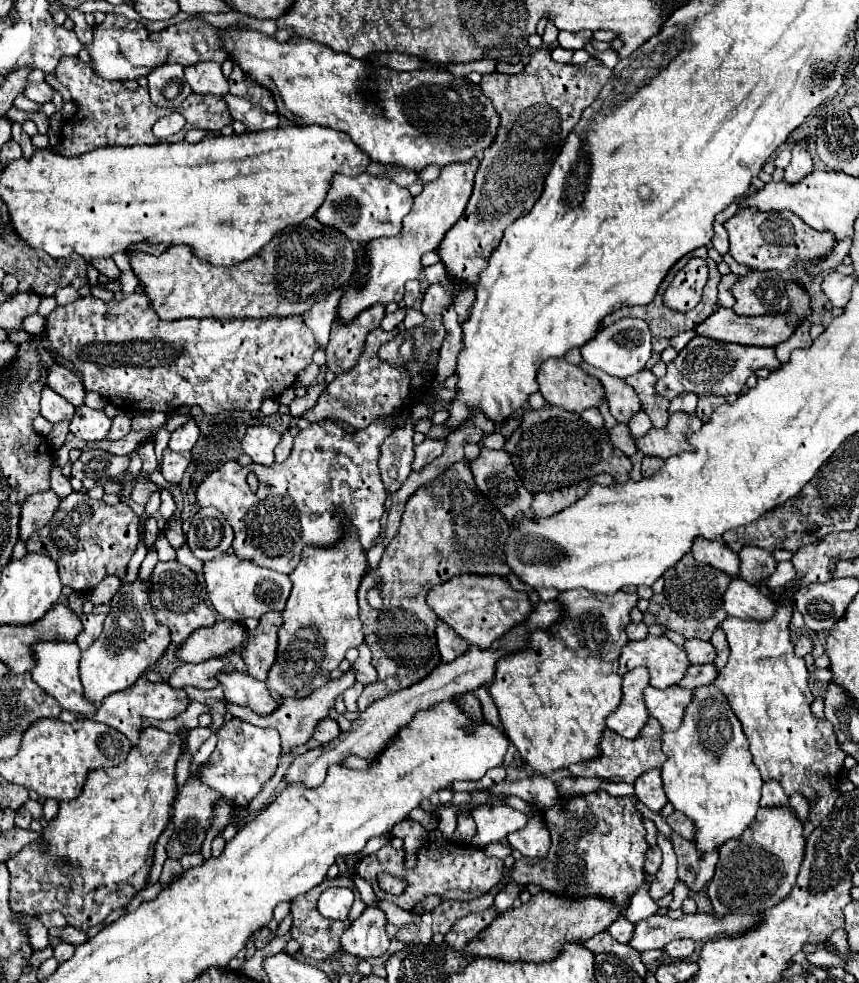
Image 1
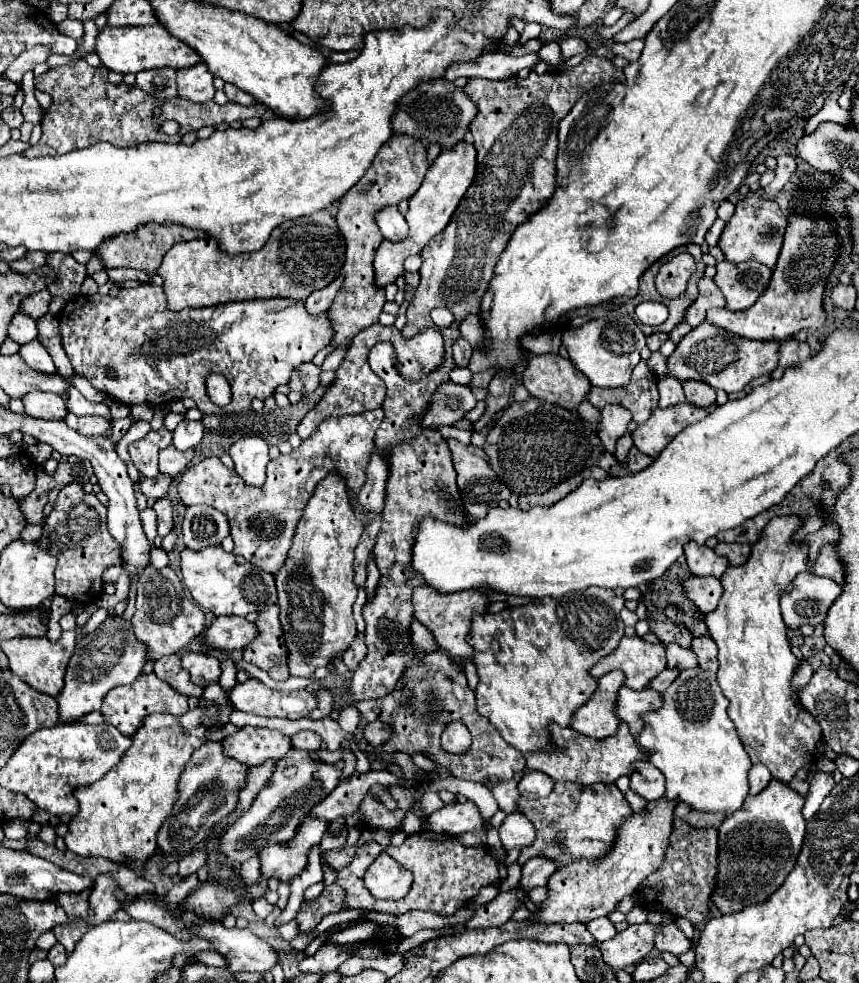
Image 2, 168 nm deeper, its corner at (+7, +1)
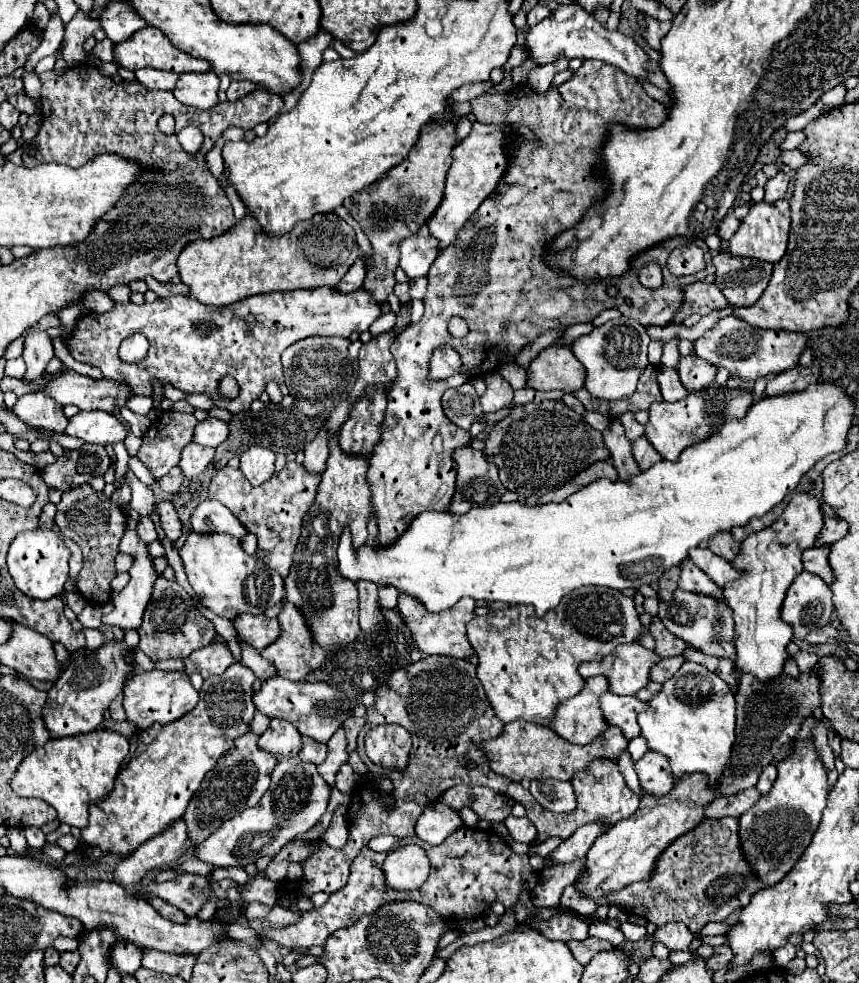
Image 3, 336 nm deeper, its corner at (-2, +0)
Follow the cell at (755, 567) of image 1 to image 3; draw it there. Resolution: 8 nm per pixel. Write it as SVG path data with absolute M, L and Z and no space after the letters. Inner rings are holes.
M719 532L717 536L711 536L711 538L707 540L707 544L709 544L709 550L711 550L711 552L719 554L721 558L725 558L725 560L729 560L729 562L737 556L739 546L741 546L739 542L733 540L733 536L731 536L729 532Z

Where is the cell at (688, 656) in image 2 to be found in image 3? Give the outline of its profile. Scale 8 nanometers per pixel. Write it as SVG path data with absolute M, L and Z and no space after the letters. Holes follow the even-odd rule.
M673 656L673 658L665 658L665 660L659 660L653 668L651 668L651 676L649 676L649 680L651 682L659 682L659 684L663 684L665 680L669 680L669 676L673 676L679 668L681 668L681 664L683 664L685 660L683 660L683 656Z

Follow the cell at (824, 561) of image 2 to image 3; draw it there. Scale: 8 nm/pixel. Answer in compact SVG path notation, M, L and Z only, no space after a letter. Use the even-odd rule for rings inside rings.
M813 546L803 552L803 566L807 572L819 576L825 584L833 584L833 572L831 566L827 564L829 556L829 546Z

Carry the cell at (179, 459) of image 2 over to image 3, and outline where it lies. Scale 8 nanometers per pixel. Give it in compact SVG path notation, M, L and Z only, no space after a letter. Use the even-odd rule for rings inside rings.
M191 442L183 448L179 468L183 470L185 476L197 478L207 468L207 464L213 460L213 456L215 456L215 448L205 448L205 446Z

